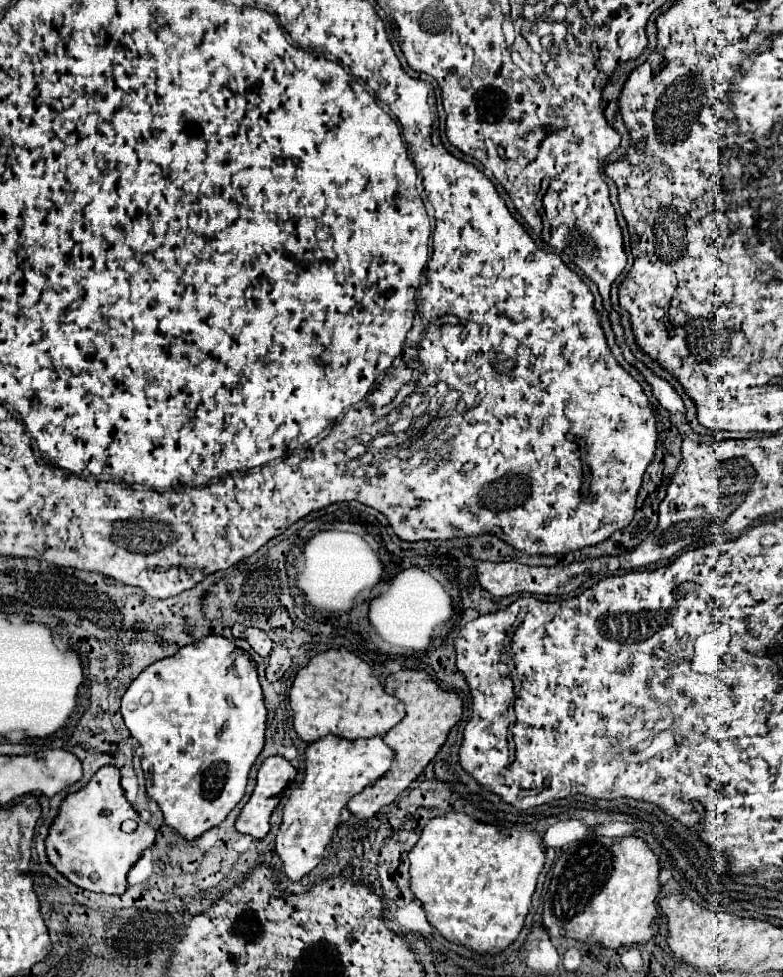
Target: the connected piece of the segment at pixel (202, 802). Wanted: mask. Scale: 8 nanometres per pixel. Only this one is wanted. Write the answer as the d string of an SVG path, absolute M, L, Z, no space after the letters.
M206 636L196 644L180 648L174 656L150 664L122 696L122 716L126 728L144 752L142 770L146 776L146 794L160 806L164 824L178 836L188 842L202 836L206 830L218 826L242 800L248 772L264 748L266 706L256 664L230 640Z

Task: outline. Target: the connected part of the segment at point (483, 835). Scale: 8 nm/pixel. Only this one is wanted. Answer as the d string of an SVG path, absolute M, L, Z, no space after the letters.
M450 812L444 818L430 820L420 840L412 848L410 890L414 898L422 902L428 922L442 938L454 944L462 944L476 954L498 954L518 938L524 926L524 918L530 910L532 894L536 890L536 878L544 868L544 858L546 850L538 832L496 828L492 824L476 822L466 814Z

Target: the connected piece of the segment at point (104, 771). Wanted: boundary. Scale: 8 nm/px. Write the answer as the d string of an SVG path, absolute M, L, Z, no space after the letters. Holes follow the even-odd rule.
M104 766L82 790L68 794L60 804L60 812L54 818L46 838L46 856L48 862L78 888L102 894L124 894L128 886L128 870L140 854L154 844L154 840L154 828L140 822L138 812L124 798L120 770L114 766ZM124 820L136 820L138 828L132 834L122 832L120 826Z

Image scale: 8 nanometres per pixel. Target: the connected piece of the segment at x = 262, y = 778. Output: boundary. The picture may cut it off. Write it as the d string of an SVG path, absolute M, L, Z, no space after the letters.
M282 756L266 758L258 770L256 788L236 820L236 830L252 838L264 838L270 830L268 818L278 806L280 794L294 778L296 768L288 760Z

